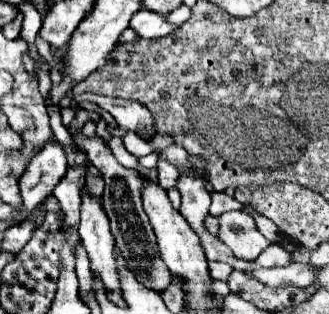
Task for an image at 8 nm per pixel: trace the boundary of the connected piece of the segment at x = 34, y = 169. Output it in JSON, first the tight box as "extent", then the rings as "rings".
{"extent":[17,140,67,216],"rings":[[[51,140],[41,154],[31,158],[19,178],[19,194],[23,204],[17,208],[21,216],[33,212],[47,198],[67,172],[67,152],[59,140]]]}

